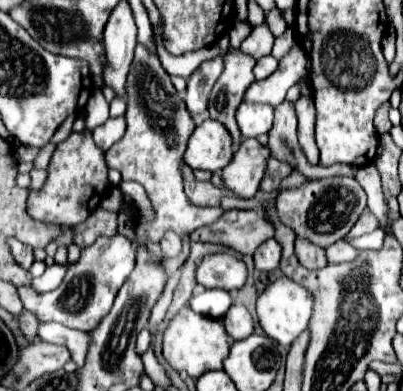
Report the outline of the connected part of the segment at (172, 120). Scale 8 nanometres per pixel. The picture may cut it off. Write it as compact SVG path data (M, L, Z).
M141 44L135 48L135 58L127 76L127 132L125 136L105 154L107 166L117 168L123 174L123 180L135 180L143 184L147 196L155 208L153 224L145 224L138 211L133 217L137 240L143 242L147 236L151 240L161 240L169 230L179 236L189 236L195 228L211 224L217 220L223 209L219 206L195 206L183 192L183 178L179 164L187 148L187 140L195 128L189 112L185 112L183 100L177 96L169 74L161 68L157 56L149 54Z

